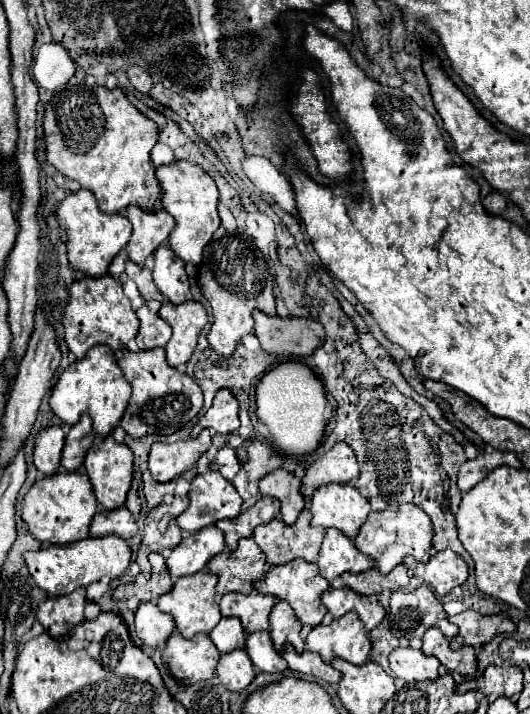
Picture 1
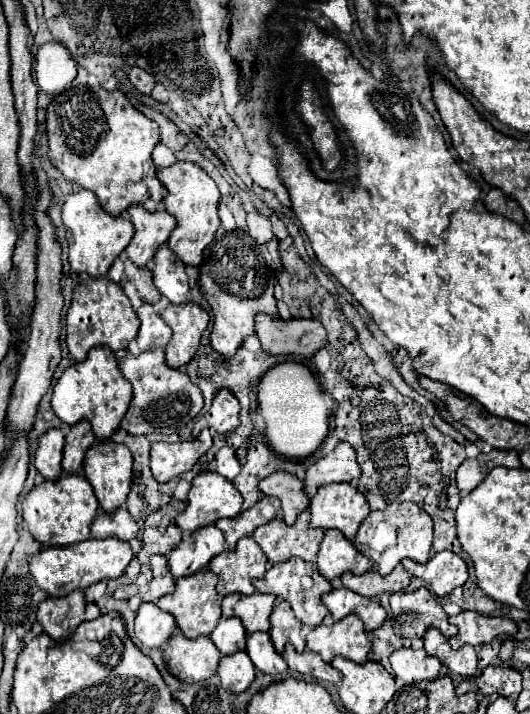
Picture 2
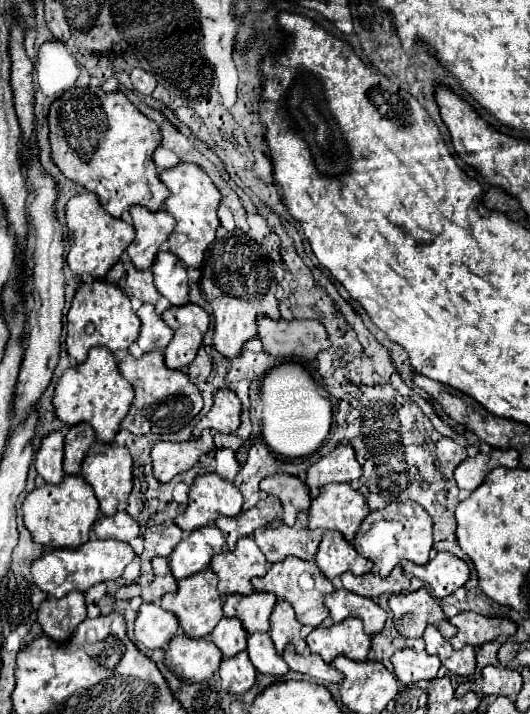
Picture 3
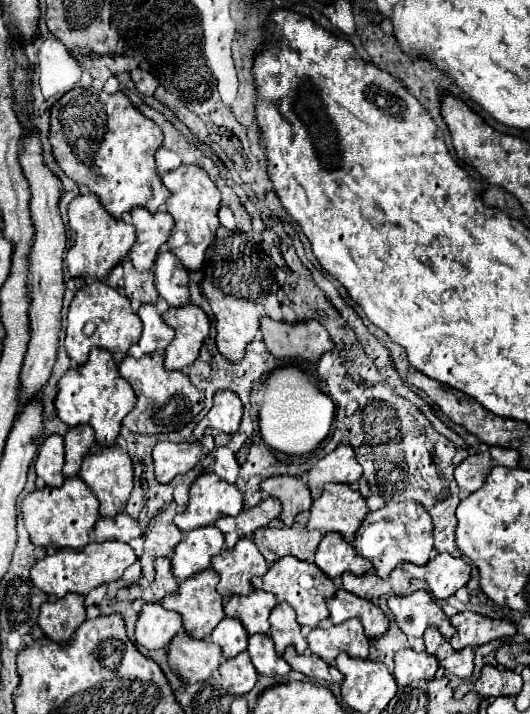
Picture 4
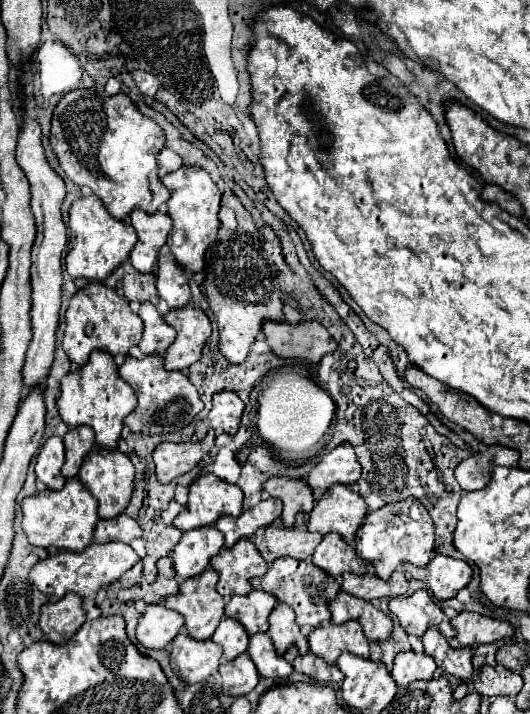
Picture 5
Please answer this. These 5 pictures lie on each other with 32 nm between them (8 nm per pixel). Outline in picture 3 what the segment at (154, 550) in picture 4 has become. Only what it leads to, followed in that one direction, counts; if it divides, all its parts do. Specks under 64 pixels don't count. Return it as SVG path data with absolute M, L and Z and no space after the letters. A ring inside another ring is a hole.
M172 502L166 506L166 510L152 514L146 522L144 550L140 554L140 562L142 562L142 576L146 576L150 582L154 578L150 560L154 556L170 556L170 552L182 540L182 530L174 524L174 516L180 510L182 510L182 506Z

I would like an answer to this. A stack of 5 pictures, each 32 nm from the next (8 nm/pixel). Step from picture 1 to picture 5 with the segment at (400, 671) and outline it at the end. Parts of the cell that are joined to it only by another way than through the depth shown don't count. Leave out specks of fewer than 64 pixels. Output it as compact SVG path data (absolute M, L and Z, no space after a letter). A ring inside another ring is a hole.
M412 650L400 652L394 658L392 678L398 686L408 686L414 680L432 680L436 662L428 654L416 654Z

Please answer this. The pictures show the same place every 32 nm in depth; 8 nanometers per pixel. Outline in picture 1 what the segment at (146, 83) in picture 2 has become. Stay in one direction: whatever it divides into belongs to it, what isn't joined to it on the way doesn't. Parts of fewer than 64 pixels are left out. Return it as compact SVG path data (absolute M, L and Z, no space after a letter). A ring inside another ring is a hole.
M130 66L130 68L126 70L126 76L128 76L130 84L132 84L138 92L142 92L142 94L148 94L148 92L150 92L150 88L152 88L152 78L150 78L150 74L148 74L146 70L142 70L140 66Z

